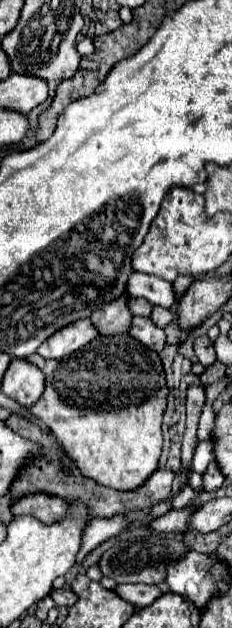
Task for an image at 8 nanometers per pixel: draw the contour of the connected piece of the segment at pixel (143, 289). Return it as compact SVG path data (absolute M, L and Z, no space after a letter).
M139 272L131 274L131 280L127 282L127 294L133 298L145 298L153 306L163 306L163 308L173 308L177 302L175 288L171 282Z

